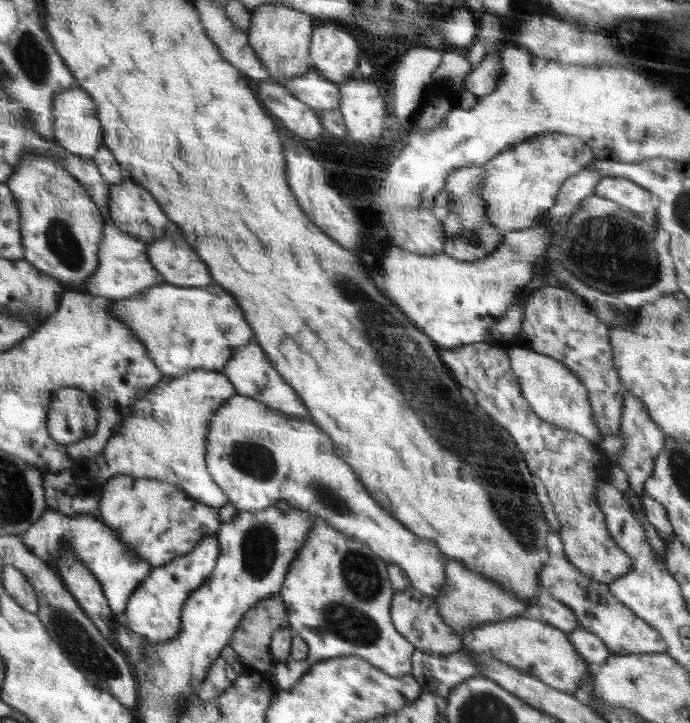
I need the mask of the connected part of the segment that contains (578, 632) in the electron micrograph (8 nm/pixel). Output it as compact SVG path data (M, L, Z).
M580 626L574 631L568 632L568 640L574 646L574 650L580 654L580 658L586 660L590 666L597 667L611 656L602 639Z

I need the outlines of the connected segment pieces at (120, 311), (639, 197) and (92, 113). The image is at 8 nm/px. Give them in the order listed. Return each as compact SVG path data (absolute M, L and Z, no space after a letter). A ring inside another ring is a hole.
M160 284L127 299L112 299L112 313L126 323L144 343L164 378L184 376L188 371L222 371L234 351L254 341L234 296L218 284L181 287Z
M602 177L594 187L593 194L620 204L628 211L642 217L655 210L653 194L639 184L622 177Z
M76 85L61 92L54 96L54 101L52 101L52 116L54 138L58 140L58 144L82 160L94 160L96 151L103 146L103 133L96 104L90 100L90 96Z

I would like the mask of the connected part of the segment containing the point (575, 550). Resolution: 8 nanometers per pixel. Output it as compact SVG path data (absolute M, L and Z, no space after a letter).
M478 342L440 350L439 356L453 378L474 392L477 406L510 434L530 472L546 485L560 522L559 536L571 564L592 580L607 585L630 572L632 558L610 537L606 515L598 505L599 485L608 483L608 472L616 464L601 452L598 444L589 442L576 432L541 420L532 411L530 403L522 395L520 381L510 367L508 348Z

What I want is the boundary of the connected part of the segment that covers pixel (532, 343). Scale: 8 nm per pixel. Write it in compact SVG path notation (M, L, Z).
M554 286L536 288L525 305L519 342L562 362L578 376L588 390L593 420L602 438L621 432L626 389L614 367L608 326L582 297Z

